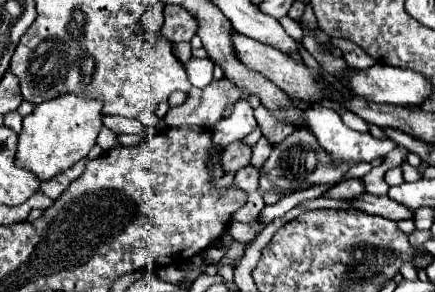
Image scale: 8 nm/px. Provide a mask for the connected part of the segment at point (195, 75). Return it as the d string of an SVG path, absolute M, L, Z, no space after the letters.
M190 57L190 61L184 65L186 67L186 73L190 77L190 83L198 89L206 87L212 83L212 69L214 69L214 63L206 57Z

